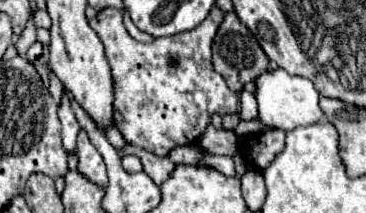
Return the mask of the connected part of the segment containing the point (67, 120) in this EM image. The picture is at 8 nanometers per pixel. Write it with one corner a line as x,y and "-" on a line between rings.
63,96
63,102
61,102
61,108
59,108
59,120
61,120
61,138
63,138
63,148
67,154
73,154
77,150
75,146
75,138
79,134
79,124
77,124
77,118
69,106
69,98

